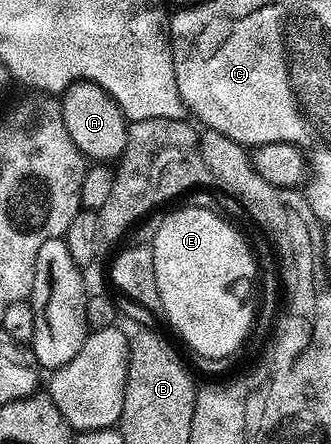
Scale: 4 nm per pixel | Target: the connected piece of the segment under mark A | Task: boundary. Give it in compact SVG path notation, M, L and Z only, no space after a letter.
M76 81L61 94L64 127L76 143L82 156L94 163L110 163L121 157L126 146L128 122L121 107L111 99L110 93L95 81Z

